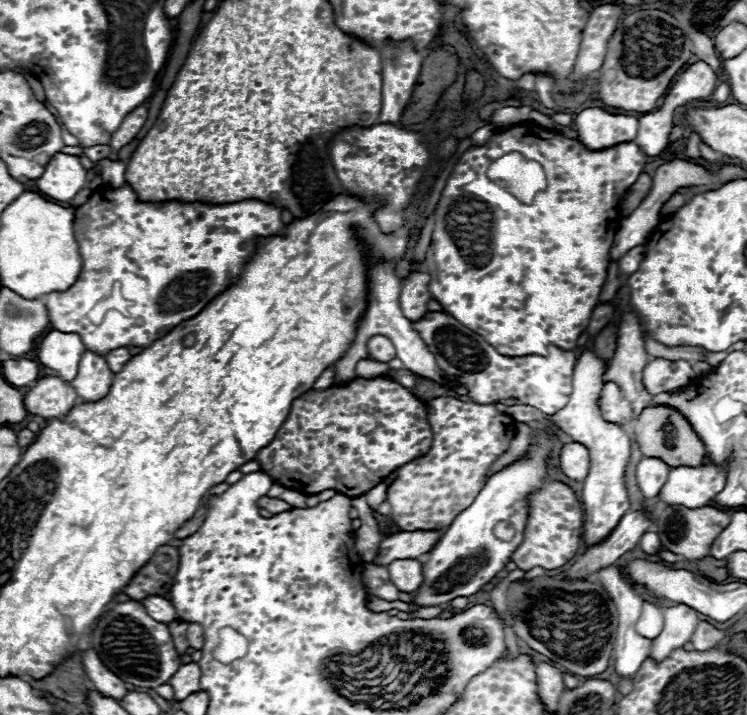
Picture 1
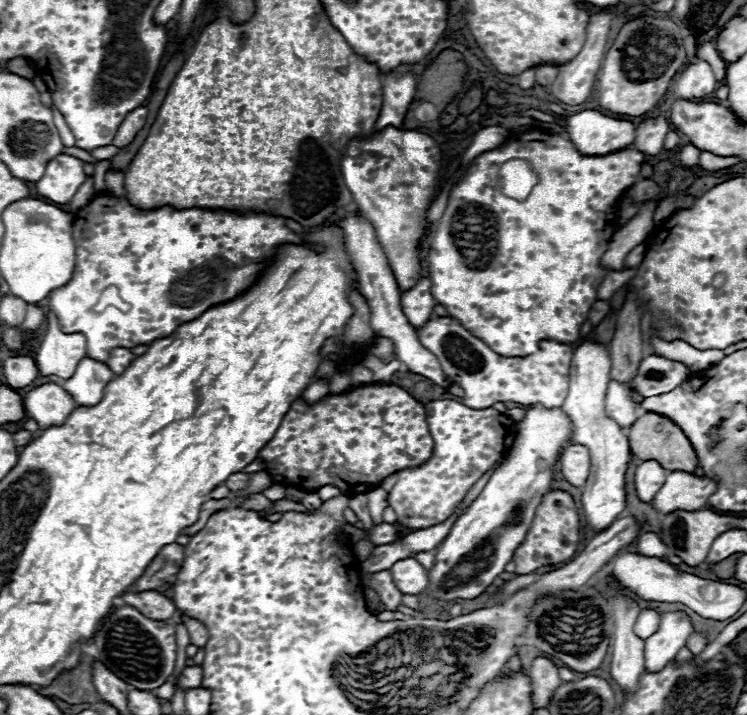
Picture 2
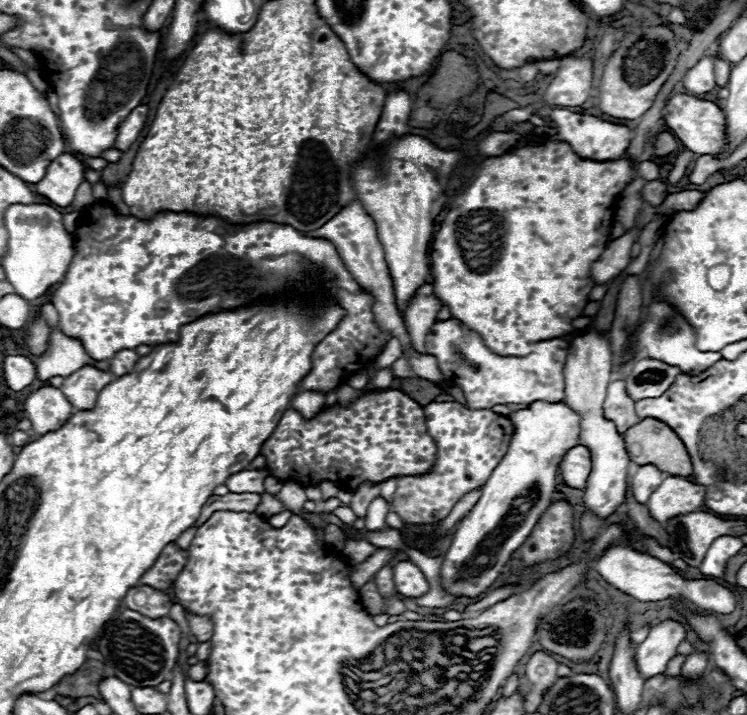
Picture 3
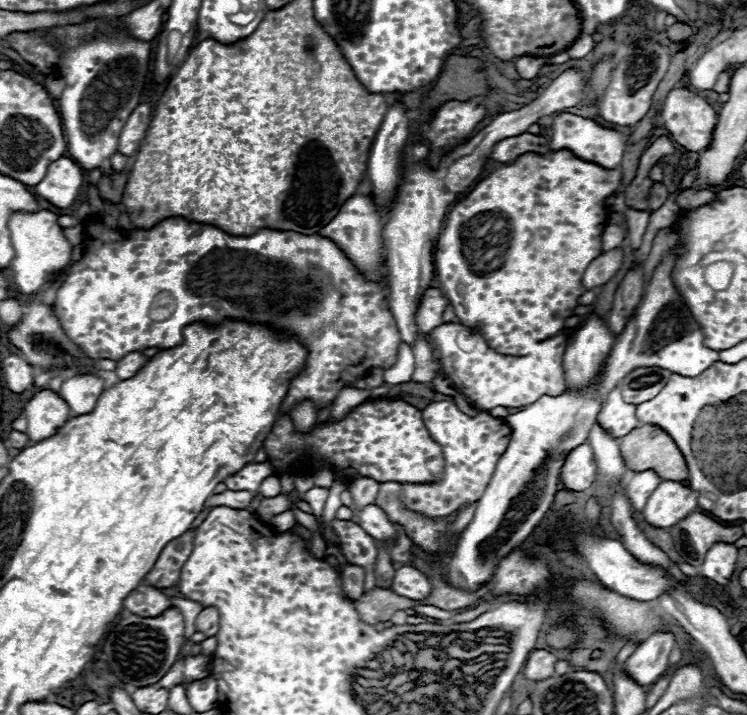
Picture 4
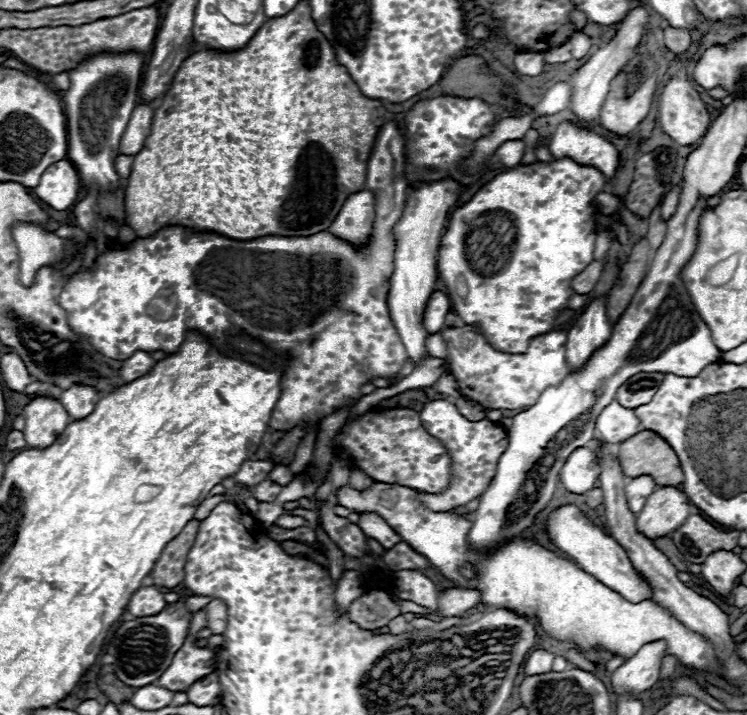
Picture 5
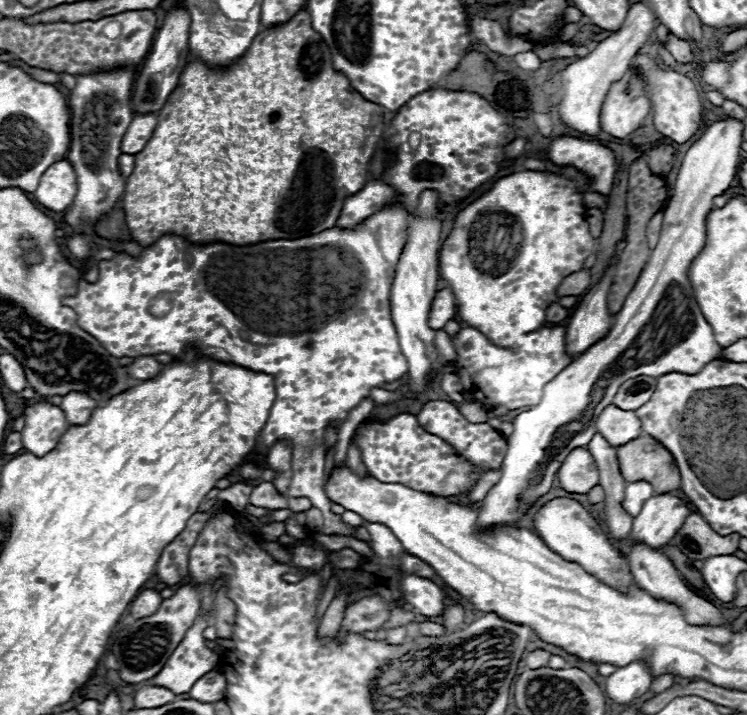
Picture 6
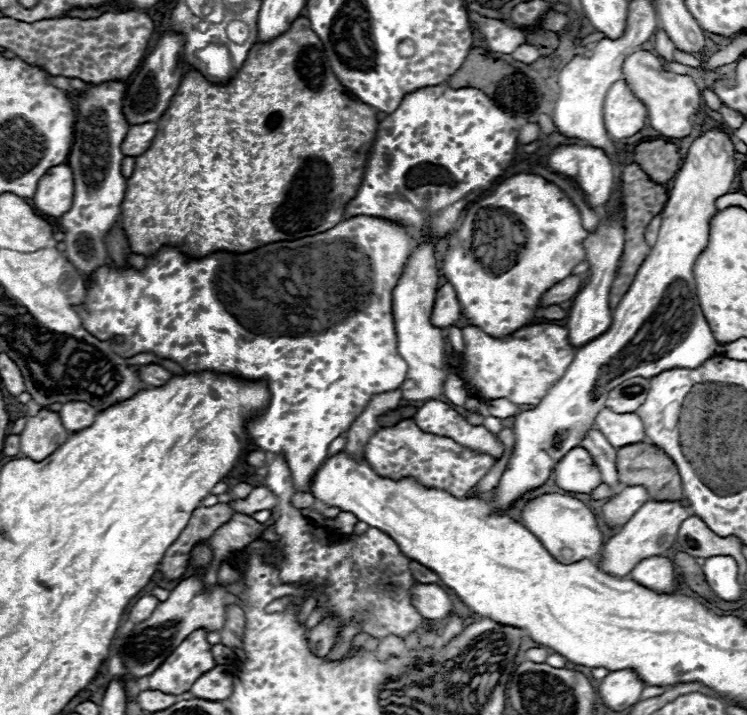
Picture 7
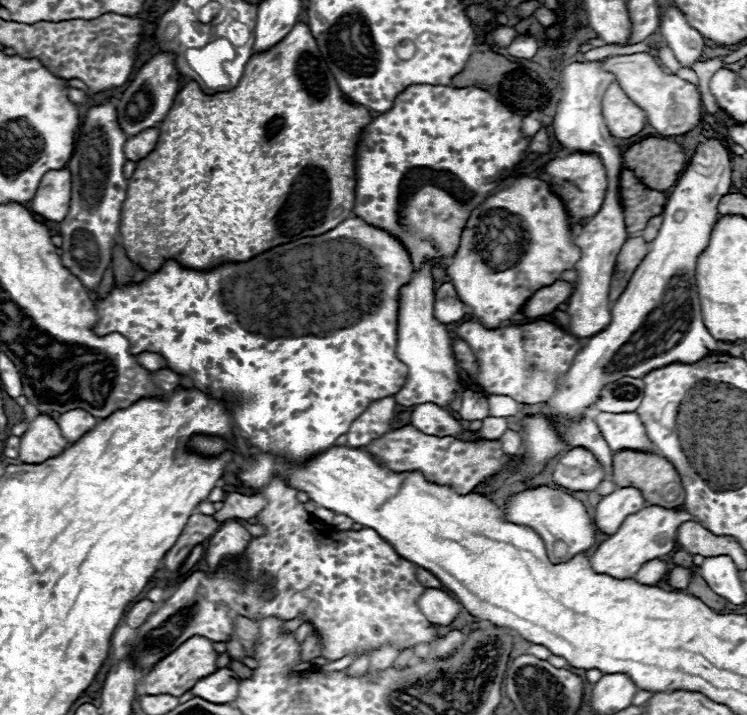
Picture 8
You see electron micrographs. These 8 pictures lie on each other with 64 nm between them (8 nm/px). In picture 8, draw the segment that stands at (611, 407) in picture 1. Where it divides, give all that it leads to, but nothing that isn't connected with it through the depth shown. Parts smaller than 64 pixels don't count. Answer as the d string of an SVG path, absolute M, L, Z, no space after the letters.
M598 412L594 416L594 422L598 424L604 440L608 440L608 446L614 452L624 448L654 450L654 444L648 440L644 424L636 412Z

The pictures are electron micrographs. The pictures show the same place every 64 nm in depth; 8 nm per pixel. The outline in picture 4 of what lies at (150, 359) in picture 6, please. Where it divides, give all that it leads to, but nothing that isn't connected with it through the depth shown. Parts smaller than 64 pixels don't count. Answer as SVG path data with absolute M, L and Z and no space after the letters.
M130 352L130 354L126 354L124 358L120 358L116 362L116 370L114 372L118 374L118 378L126 380L126 378L132 378L144 366L144 362L146 362L146 358L140 352Z

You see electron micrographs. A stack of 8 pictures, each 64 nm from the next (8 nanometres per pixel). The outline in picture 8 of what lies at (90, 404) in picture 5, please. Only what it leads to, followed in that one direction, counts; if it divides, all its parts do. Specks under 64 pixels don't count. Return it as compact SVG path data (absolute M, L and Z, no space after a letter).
M82 408L68 410L68 412L60 414L60 418L58 418L62 436L64 436L70 444L74 444L84 432L92 430L92 428L96 426L96 422L98 422L98 420L96 420L90 412L82 410Z

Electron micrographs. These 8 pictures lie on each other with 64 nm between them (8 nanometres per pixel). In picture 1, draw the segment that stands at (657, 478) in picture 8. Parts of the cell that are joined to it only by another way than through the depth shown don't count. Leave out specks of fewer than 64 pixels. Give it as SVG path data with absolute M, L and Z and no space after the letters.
M648 406L634 422L636 440L640 444L642 456L660 456L668 466L680 464L700 464L706 456L706 446L694 432L692 424L670 406Z

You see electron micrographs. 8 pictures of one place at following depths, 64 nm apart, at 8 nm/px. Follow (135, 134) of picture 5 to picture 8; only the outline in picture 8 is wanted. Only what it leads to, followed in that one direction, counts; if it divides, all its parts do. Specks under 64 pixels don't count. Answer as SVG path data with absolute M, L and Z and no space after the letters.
M148 128L148 130L138 132L136 136L130 136L130 138L126 140L126 144L124 144L124 154L126 154L126 158L138 162L140 158L148 156L148 152L152 152L154 146L156 146L158 136L160 136L158 128Z

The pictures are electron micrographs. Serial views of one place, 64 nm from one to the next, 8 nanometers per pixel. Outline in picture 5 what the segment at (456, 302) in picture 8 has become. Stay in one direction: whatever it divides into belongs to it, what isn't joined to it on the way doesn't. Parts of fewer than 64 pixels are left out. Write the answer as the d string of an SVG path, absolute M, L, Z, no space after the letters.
M434 290L428 298L426 310L424 310L424 328L428 332L438 332L444 326L444 318L448 314L448 310L452 308L452 302L448 300L448 294L442 290Z

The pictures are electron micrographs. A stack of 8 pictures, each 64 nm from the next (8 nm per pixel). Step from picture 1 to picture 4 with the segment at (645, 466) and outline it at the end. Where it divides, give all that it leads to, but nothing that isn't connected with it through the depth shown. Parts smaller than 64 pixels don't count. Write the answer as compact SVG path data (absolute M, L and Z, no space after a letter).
M644 470L644 472L636 472L634 478L628 482L626 486L626 496L630 498L632 506L636 510L642 510L648 496L658 488L660 484L660 476L654 470Z

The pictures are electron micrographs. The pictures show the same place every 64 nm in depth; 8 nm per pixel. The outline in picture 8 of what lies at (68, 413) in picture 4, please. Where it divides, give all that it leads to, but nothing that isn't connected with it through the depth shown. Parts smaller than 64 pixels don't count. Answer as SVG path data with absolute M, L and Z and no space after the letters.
M40 414L28 422L28 430L20 436L18 458L26 464L40 464L52 456L58 456L68 446L60 432L60 426L48 414Z

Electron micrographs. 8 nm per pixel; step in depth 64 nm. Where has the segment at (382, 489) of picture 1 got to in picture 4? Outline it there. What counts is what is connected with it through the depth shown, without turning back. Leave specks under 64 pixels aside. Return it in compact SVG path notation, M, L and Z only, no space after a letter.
M370 504L370 506L364 508L364 512L360 512L360 514L364 514L364 518L366 518L366 532L368 532L372 538L382 540L382 542L384 542L384 540L398 538L398 534L396 534L396 530L394 530L392 522L388 520L386 512L384 512L380 506Z

